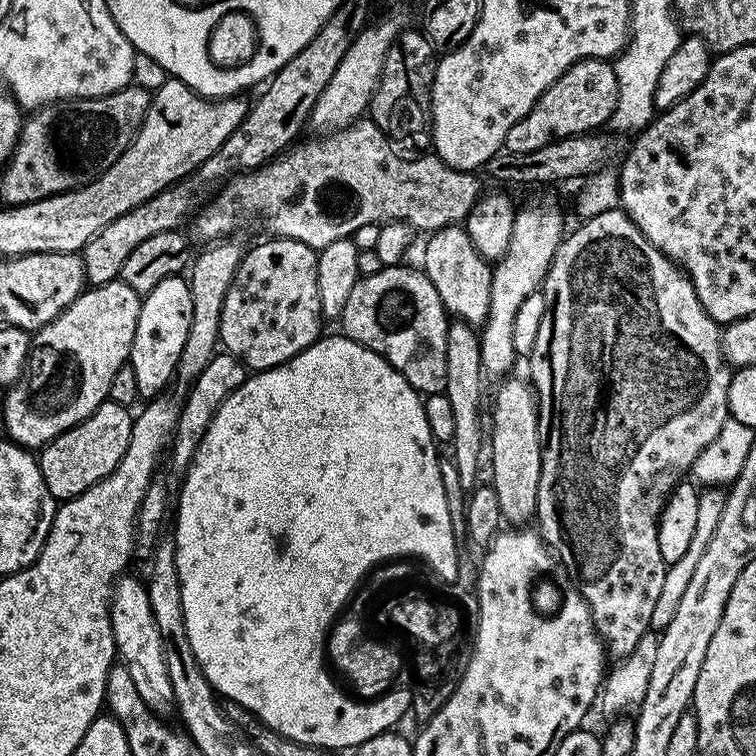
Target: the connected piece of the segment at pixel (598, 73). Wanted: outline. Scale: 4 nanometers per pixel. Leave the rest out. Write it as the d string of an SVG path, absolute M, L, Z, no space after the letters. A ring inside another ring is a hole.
M579 60L566 74L538 98L538 102L514 126L510 126L510 134L506 134L504 148L514 154L530 154L530 150L539 150L541 146L550 146L550 142L561 140L567 136L583 136L595 133L600 127L607 125L614 114L614 106L618 106L618 78L615 67L608 60Z

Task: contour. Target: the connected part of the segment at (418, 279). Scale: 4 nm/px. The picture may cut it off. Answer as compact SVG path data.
M406 264L387 265L378 274L363 276L350 290L345 309L340 315L341 333L348 340L356 341L403 371L413 389L421 395L443 392L446 380L446 338L450 318L438 297L438 290L419 267L408 268Z

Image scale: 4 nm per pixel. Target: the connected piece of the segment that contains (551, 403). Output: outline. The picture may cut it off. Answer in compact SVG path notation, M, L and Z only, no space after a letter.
M619 207L614 210L606 210L594 218L583 221L581 228L571 229L570 234L565 235L560 241L558 250L548 267L548 273L542 285L542 293L545 296L545 314L542 315L541 326L538 328L534 346L527 357L530 383L537 398L536 424L541 430L548 428L572 428L568 436L572 440L584 440L588 432L584 428L596 428L592 436L600 440L588 453L588 448L580 444L571 452L568 444L560 440L557 444L547 445L546 468L552 471L552 480L556 483L556 504L560 507L560 524L572 543L572 552L576 555L576 572L580 575L578 584L579 592L584 596L584 601L591 608L595 619L595 627L599 637L606 645L607 651L627 654L638 646L642 637L652 628L652 615L660 604L660 595L664 592L664 583L668 580L670 565L662 558L662 550L658 546L658 526L660 525L660 512L664 509L664 501L668 493L681 483L691 473L692 464L698 458L698 454L718 436L718 430L728 421L728 387L731 384L733 369L729 367L720 350L720 338L722 335L721 325L706 314L706 310L700 302L684 269L675 264L670 257L662 254L647 240L634 226L634 222Z

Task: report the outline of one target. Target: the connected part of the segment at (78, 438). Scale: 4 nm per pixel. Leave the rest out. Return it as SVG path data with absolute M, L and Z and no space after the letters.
M106 399L88 418L58 434L39 449L42 478L46 478L46 490L50 490L52 497L58 502L69 500L109 476L118 462L122 462L126 446L130 446L133 419L133 413L125 405Z

